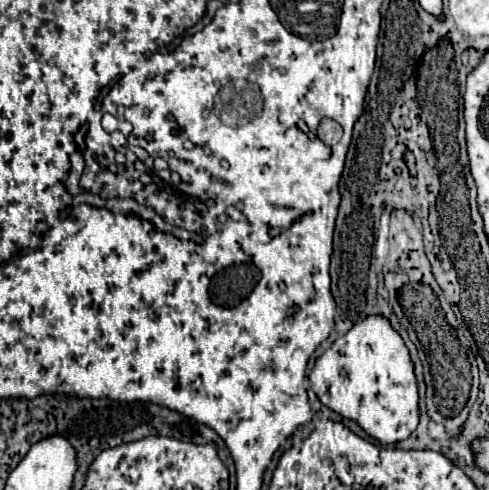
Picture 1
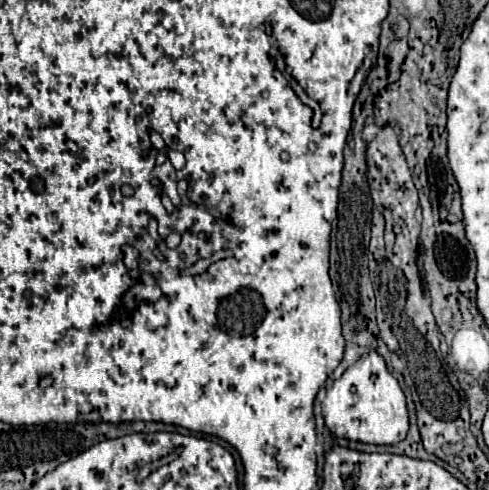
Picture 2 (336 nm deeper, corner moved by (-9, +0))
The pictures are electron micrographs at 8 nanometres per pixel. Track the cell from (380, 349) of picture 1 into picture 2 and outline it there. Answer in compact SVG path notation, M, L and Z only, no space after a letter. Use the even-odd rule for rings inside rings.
M377 351L361 355L327 391L321 405L325 425L349 441L373 443L373 445L393 445L405 439L409 431L409 415L405 395L399 381L389 373L385 359Z

